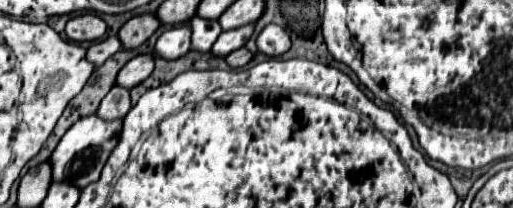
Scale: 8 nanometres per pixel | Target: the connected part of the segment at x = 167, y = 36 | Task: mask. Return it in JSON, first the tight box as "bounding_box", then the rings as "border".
{"bounding_box":[155,25,189,59],"border":[[[177,25],[173,29],[167,29],[161,33],[161,37],[155,43],[155,53],[163,59],[179,59],[189,53],[189,25]]]}

